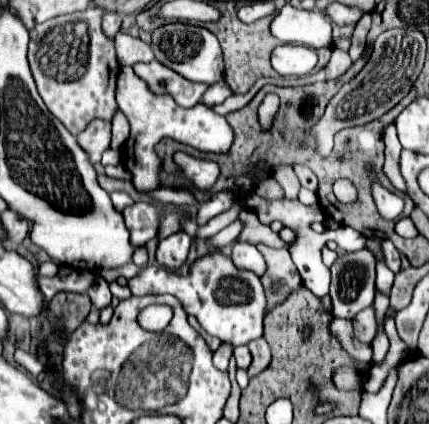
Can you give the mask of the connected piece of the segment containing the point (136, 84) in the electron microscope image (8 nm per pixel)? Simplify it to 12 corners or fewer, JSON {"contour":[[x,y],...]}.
{"contour":[[121,66],[117,104],[131,124],[123,166],[139,192],[159,188],[161,138],[223,154],[225,116],[181,108]]}

